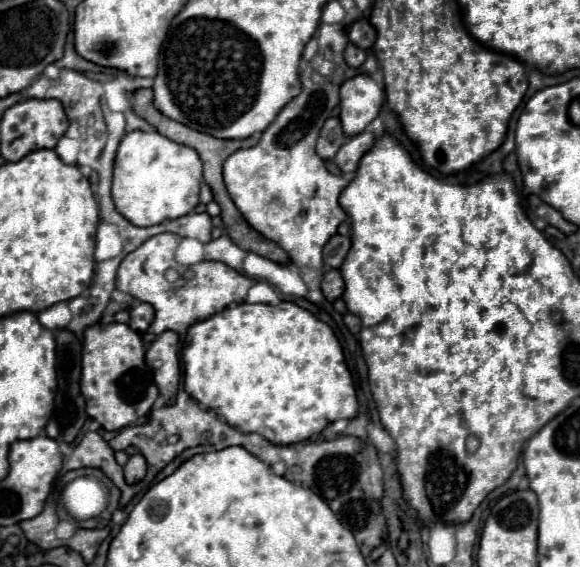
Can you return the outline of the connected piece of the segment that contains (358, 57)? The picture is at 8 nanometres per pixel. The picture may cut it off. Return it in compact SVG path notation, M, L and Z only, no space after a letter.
M350 43L350 45L346 47L346 51L344 51L344 59L346 59L346 63L348 63L350 67L358 69L358 67L362 67L362 63L364 63L364 59L366 59L366 51Z

